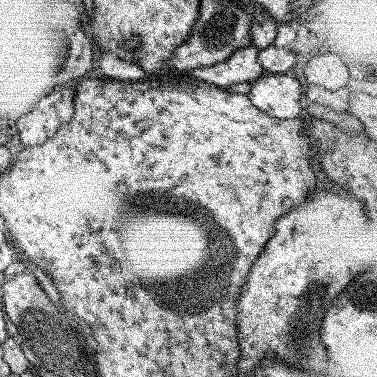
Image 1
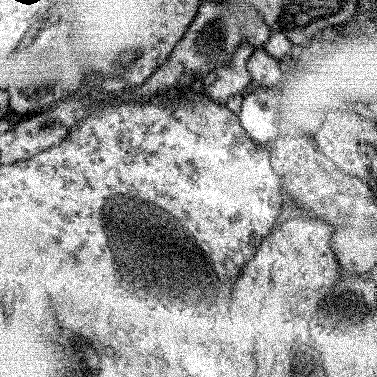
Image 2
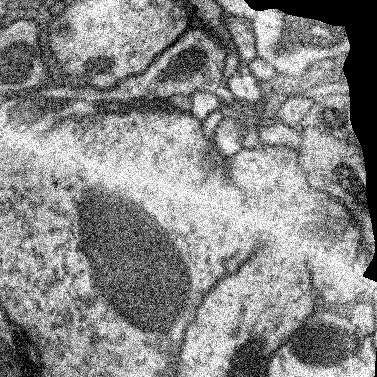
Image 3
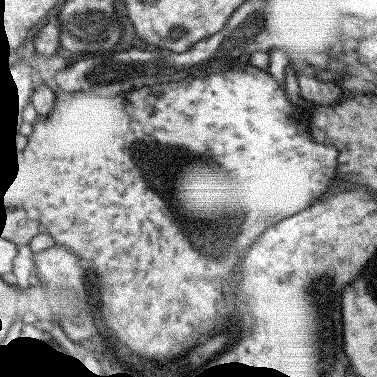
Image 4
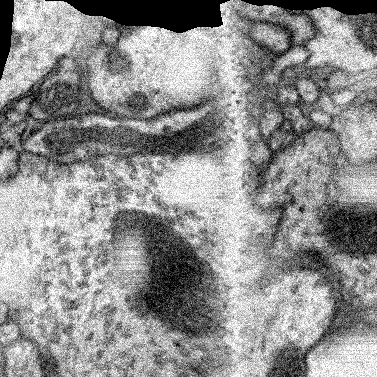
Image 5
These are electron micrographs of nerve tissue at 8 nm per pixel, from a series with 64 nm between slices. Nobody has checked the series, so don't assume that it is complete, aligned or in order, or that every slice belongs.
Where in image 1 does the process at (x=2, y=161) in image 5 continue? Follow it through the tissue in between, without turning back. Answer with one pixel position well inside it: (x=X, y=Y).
(x=0, y=155)

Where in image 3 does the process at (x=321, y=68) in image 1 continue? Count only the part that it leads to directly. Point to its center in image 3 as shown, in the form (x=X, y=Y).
(x=293, y=112)

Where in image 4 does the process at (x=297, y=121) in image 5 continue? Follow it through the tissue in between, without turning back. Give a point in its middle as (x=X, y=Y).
(x=320, y=61)

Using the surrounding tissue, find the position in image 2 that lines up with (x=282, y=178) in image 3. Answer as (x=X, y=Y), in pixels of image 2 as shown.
(x=306, y=160)

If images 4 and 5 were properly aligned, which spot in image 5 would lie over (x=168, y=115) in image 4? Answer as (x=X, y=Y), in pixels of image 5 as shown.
(x=147, y=188)

